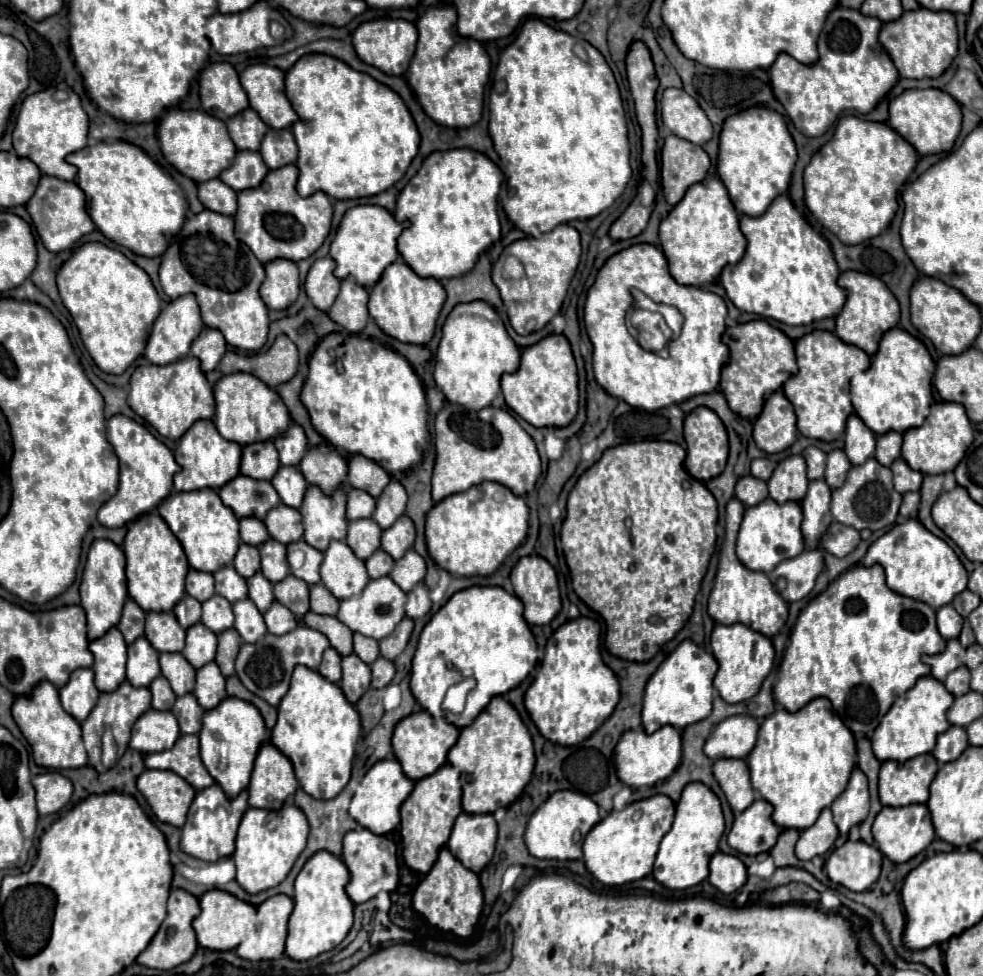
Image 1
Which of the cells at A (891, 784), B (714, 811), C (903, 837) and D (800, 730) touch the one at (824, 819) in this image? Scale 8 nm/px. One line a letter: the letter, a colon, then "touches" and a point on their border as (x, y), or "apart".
A: apart
B: apart
C: apart
D: touches (816, 819)

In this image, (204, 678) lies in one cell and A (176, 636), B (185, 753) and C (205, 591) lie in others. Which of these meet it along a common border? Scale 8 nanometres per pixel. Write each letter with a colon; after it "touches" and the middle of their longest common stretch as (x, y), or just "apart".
A: apart
B: apart
C: apart

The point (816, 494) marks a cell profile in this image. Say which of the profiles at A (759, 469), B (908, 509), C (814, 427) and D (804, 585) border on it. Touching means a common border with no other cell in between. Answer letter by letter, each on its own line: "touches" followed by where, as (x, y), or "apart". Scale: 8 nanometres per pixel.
A: apart
B: apart
C: apart
D: touches (812, 549)

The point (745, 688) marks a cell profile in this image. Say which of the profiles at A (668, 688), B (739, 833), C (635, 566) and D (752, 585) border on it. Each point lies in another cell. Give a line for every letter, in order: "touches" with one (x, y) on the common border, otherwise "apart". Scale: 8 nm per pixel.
A: touches (716, 671)
B: apart
C: apart
D: touches (746, 626)

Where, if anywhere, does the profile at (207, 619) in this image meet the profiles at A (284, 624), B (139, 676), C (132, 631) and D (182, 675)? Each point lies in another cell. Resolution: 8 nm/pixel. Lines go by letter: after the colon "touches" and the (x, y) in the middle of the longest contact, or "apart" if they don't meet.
A: apart
B: apart
C: apart
D: apart

